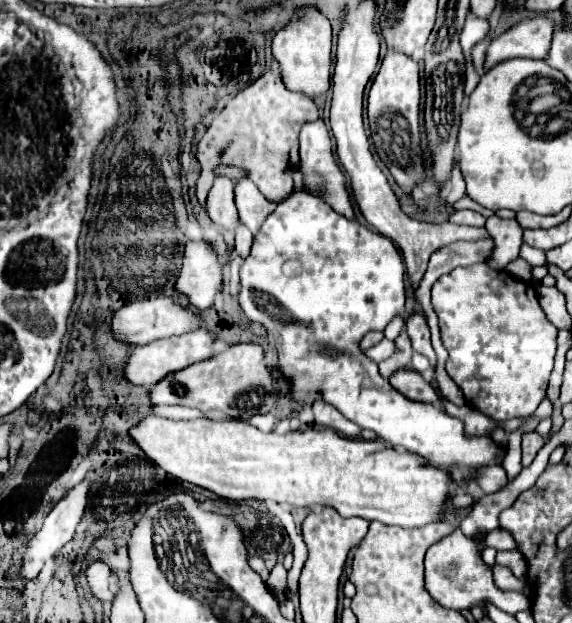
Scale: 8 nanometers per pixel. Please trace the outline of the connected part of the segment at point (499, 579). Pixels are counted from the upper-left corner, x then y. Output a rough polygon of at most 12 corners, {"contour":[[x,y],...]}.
{"contour":[[494,565],[496,585],[504,591],[522,591],[524,581],[508,567]]}

